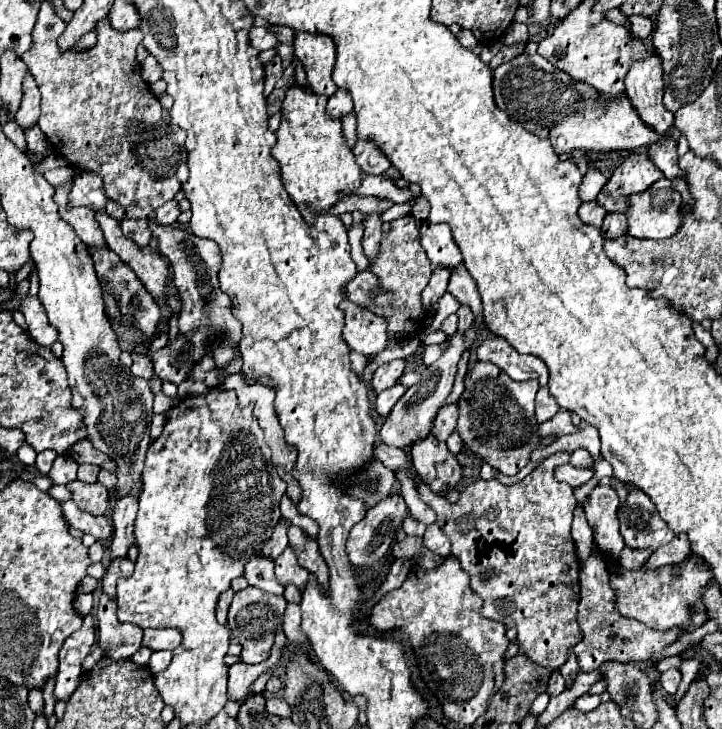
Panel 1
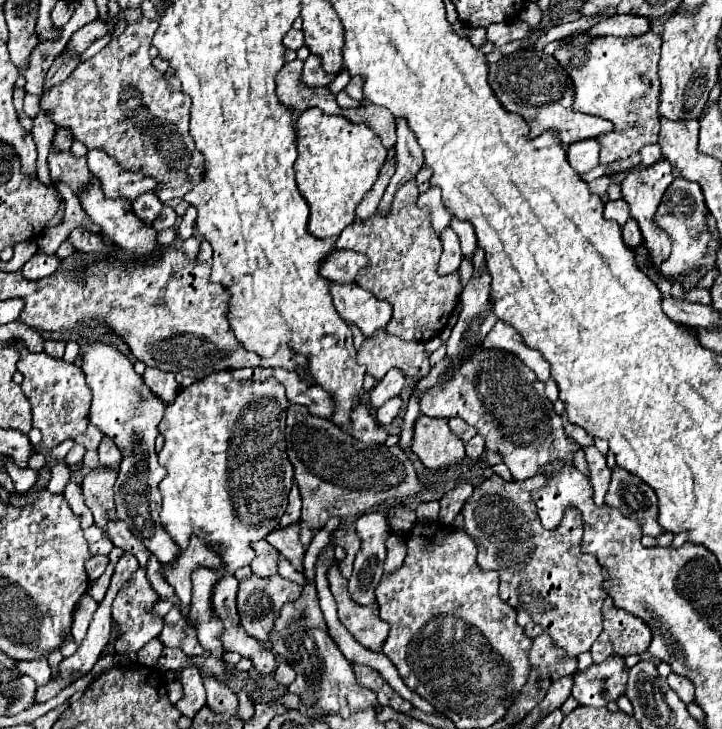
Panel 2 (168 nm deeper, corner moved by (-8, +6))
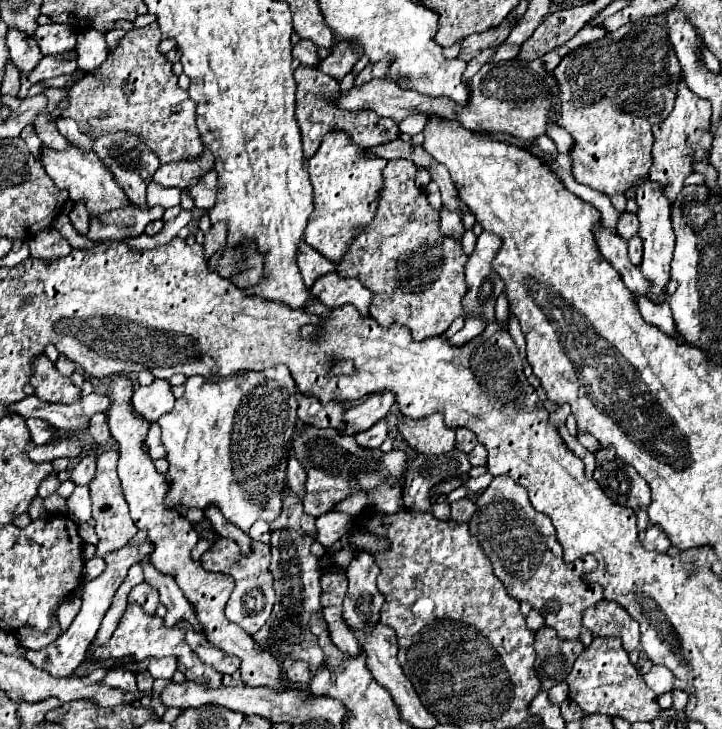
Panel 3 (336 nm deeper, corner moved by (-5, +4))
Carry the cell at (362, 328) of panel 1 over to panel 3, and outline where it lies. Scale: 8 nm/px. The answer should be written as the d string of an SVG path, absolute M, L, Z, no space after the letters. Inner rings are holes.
M333 271L333 273L319 277L313 283L311 293L315 297L317 297L317 291L321 291L319 301L327 305L329 309L335 309L341 305L353 305L361 313L361 317L365 319L371 317L369 307L373 301L373 293L367 287L363 287L357 279L343 279Z

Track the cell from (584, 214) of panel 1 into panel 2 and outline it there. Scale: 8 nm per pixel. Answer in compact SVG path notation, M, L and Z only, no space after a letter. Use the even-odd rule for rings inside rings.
M618 199L618 201L610 201L606 203L606 209L604 209L604 217L606 219L614 219L618 221L618 225L624 225L630 217L630 209L626 205L624 199Z

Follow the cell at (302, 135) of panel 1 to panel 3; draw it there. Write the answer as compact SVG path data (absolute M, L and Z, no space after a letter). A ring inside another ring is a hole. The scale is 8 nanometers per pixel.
M329 131L319 149L307 161L307 171L313 185L313 213L305 229L305 243L317 249L321 255L339 263L357 227L367 225L375 215L375 199L381 189L381 171L385 159L371 157L361 145L353 143L345 131Z

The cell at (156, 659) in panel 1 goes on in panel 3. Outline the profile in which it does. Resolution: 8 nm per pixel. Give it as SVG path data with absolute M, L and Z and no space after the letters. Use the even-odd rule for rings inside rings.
M163 657L149 663L149 673L153 679L171 679L177 671L177 659L175 657Z

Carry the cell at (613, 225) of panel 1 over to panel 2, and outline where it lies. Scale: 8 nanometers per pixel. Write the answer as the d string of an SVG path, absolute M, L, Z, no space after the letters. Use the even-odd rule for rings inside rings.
M630 219L630 221L622 227L622 237L624 237L626 247L630 247L630 249L642 245L642 233L640 233L638 223L636 223L634 219Z

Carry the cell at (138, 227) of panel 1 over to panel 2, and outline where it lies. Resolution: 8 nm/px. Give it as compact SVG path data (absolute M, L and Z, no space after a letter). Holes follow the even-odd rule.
M148 191L148 193L142 193L140 197L136 197L132 207L134 207L134 213L150 225L162 209L162 201L158 199L158 195L154 191Z

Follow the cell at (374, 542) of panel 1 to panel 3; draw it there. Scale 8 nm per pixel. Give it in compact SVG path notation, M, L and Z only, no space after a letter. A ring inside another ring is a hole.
M355 553L347 567L349 589L343 601L343 619L351 629L371 629L379 621L383 595L377 591L379 567L371 553Z

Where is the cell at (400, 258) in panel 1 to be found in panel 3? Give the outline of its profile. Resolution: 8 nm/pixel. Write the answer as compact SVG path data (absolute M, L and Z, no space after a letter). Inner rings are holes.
M407 159L387 161L387 167L383 169L383 187L377 199L377 213L373 221L367 223L351 241L351 247L337 265L337 275L355 277L373 291L375 303L371 303L371 317L379 325L403 325L411 329L415 341L423 341L443 335L451 321L463 315L461 299L467 291L463 265L467 263L467 255L461 251L461 243L455 243L455 239L443 239L443 235L439 235L439 213L435 213L427 203L425 191L415 187L415 169L415 163Z

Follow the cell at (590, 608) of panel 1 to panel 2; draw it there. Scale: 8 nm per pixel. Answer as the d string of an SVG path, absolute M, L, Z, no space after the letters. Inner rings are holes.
M608 597L602 605L604 629L594 641L590 653L596 663L602 663L608 655L634 655L644 653L652 641L652 631L638 617L628 617L626 611L616 609Z

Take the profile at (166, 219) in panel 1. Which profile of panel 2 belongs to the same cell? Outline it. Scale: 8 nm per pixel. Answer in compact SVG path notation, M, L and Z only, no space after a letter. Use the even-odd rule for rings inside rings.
M162 207L162 211L160 211L160 215L154 219L154 223L152 223L152 227L156 229L156 231L162 231L162 229L168 229L168 227L174 227L176 225L176 213L174 213L174 209L170 209L170 207Z

